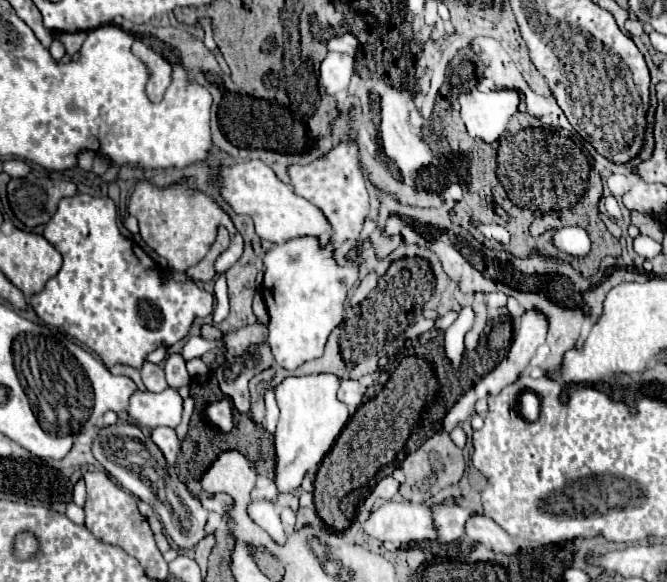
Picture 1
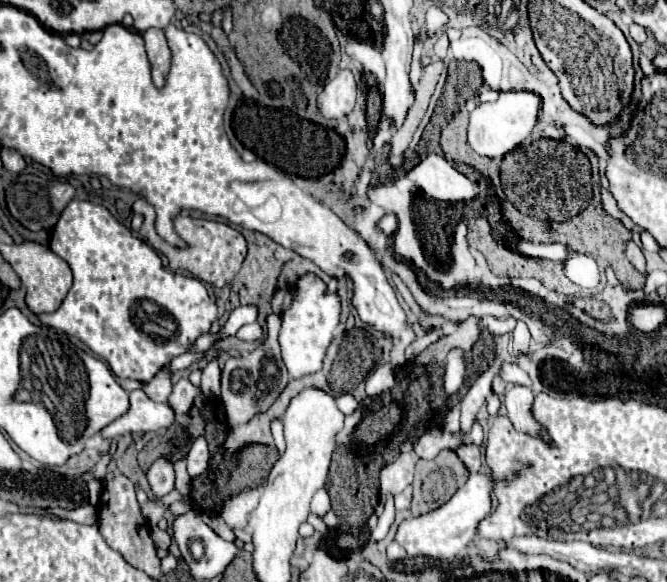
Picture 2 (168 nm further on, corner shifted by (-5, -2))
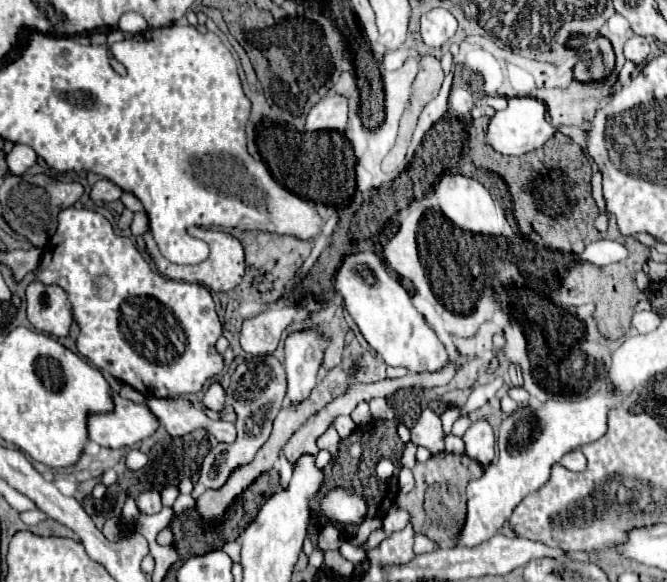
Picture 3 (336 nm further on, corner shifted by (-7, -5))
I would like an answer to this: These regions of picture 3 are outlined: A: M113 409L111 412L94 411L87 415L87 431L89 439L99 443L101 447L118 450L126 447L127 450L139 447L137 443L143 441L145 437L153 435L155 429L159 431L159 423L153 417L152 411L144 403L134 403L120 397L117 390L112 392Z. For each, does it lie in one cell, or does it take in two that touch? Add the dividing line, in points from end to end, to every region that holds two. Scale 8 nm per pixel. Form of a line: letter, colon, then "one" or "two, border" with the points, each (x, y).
A: one

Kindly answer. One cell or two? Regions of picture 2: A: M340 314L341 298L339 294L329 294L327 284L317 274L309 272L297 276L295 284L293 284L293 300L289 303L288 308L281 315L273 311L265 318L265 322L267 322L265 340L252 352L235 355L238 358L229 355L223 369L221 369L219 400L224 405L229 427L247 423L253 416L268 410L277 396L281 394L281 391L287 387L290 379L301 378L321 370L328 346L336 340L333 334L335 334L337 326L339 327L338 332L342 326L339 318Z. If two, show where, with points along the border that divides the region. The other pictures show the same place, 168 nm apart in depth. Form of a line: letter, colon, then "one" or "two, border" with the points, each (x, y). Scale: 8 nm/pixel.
A: two, border (280, 315), (277, 342), (279, 344), (280, 358), (290, 378)

